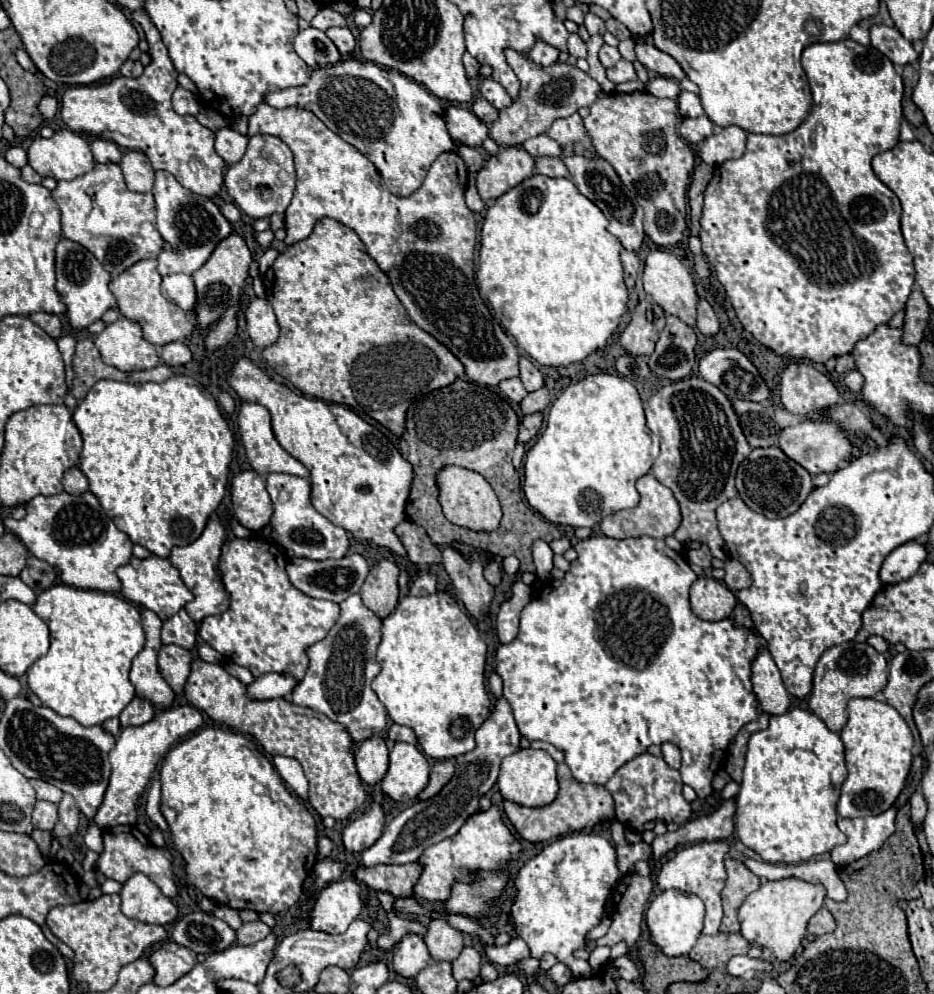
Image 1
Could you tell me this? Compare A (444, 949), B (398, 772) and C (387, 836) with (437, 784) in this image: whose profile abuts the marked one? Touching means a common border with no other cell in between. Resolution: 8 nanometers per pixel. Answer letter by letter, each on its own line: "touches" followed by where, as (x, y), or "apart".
A: apart
B: touches (426, 785)
C: touches (441, 788)

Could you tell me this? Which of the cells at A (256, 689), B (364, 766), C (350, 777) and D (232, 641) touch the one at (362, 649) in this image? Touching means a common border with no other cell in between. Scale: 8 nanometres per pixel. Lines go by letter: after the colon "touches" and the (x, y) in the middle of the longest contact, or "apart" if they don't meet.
A: touches (292, 689)
B: touches (368, 737)
C: touches (327, 717)
D: touches (319, 640)

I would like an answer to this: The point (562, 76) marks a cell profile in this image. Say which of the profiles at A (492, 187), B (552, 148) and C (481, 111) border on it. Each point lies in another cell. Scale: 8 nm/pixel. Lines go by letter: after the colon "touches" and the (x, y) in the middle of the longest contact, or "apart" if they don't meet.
A: touches (510, 145)
B: touches (532, 137)
C: touches (495, 120)

